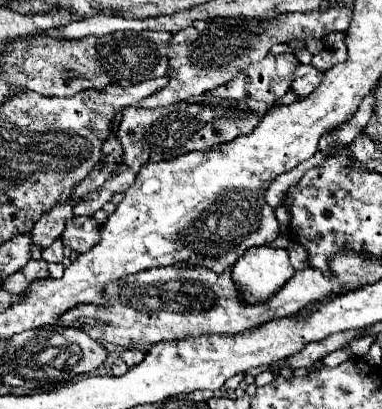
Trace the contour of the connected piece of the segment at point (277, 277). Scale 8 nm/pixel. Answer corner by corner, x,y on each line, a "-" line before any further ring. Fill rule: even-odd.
253,247
232,267
232,277
249,303
269,299
293,275
287,251
275,247

